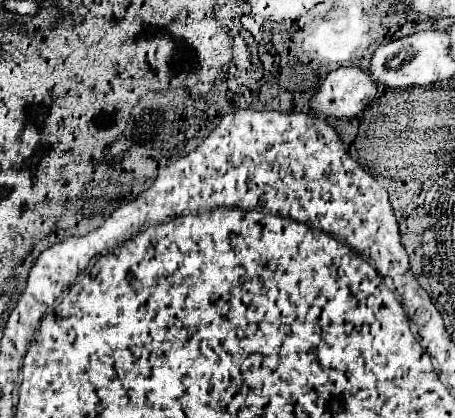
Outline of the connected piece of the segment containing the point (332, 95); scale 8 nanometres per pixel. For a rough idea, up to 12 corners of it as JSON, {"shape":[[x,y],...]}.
{"shape":[[360,67],[330,71],[314,115],[354,119],[376,97]]}

